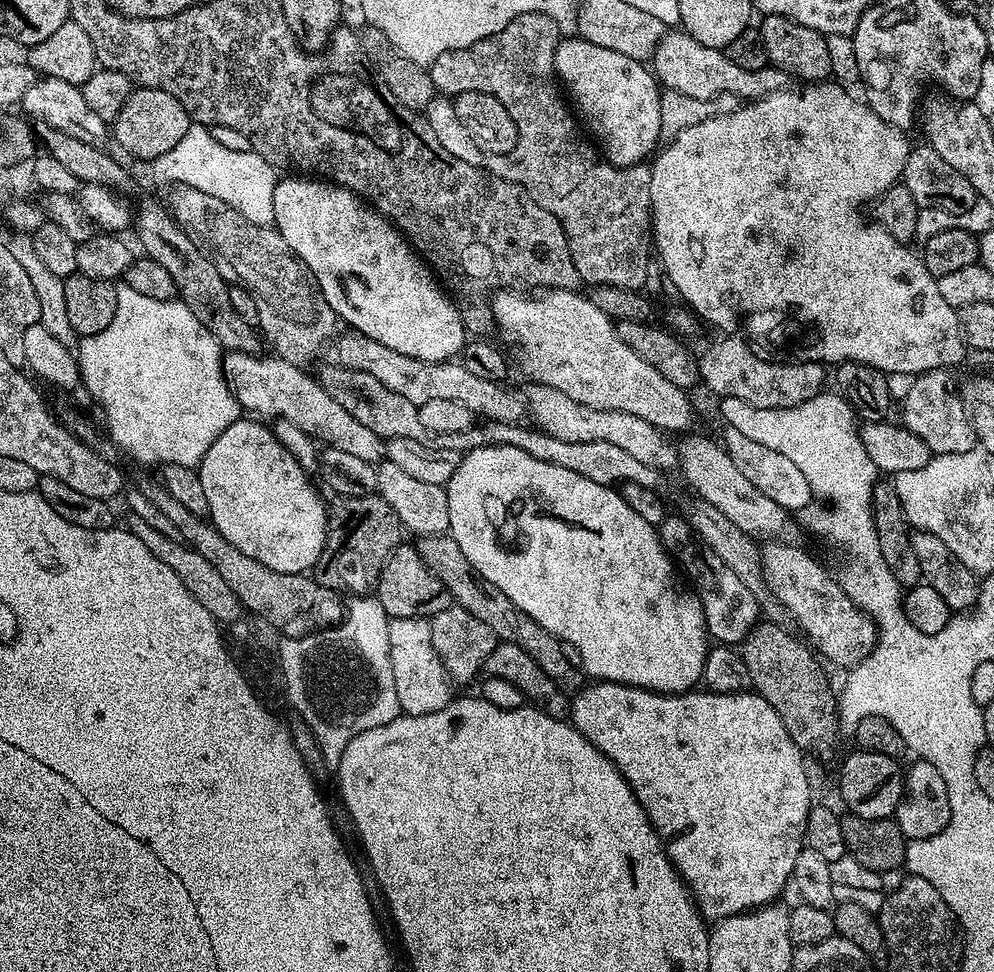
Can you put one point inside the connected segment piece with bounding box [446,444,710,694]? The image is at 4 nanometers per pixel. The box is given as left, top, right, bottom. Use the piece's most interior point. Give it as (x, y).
(583, 563)

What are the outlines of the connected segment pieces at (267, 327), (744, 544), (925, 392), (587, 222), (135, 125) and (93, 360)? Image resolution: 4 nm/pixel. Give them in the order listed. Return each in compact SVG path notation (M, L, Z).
M183 186L177 187L175 191L170 208L176 223L211 260L229 285L245 288L252 295L258 306L259 331L267 343L268 340L272 343L271 351L275 355L281 356L286 362L301 366L308 366L311 360L320 360L321 365L333 364L350 370L369 372L374 378L378 378L378 382L382 382L382 386L394 390L394 394L402 394L406 402L414 402L417 406L422 402L431 402L433 398L442 398L462 402L477 418L484 420L518 424L525 419L526 401L519 391L504 388L508 386L503 383L486 382L486 378L478 378L471 370L466 370L464 363L455 359L422 362L418 358L398 354L398 350L390 350L390 346L382 346L382 342L374 342L374 338L366 338L366 334L351 328L345 320L334 314L334 310L330 310L326 298L316 287L308 269L290 250L290 246L286 246L282 234L275 227L250 222L248 217L222 202L222 198L214 198L214 194L202 194L202 190Z
M692 498L692 501L682 512L690 522L692 529L704 539L706 546L710 546L710 550L714 550L718 554L718 558L722 558L722 562L726 562L726 566L730 566L730 570L734 570L734 574L738 574L738 578L742 578L742 582L746 582L746 590L750 590L750 594L756 596L763 615L773 624L784 624L786 620L785 610L774 598L774 594L768 591L768 584L764 580L762 558L760 557L761 545L754 537L746 534L746 530L734 526L734 522L730 522L730 518L726 518L726 514L721 514L716 507L710 506L710 502L705 500Z
M937 370L917 375L909 383L913 384L909 386L908 393L904 396L904 417L902 417L904 427L910 428L914 434L921 436L932 447L933 453L936 454L942 452L965 452L977 447L978 444L976 431L972 428L972 418L964 406L961 393L958 391L958 384L952 381L952 375L953 373L948 370Z
M521 16L496 39L486 40L476 45L471 51L451 52L443 56L439 62L430 65L435 91L443 89L455 92L456 89L484 91L498 98L514 118L514 126L518 130L518 138L514 150L509 152L489 152L478 146L471 132L438 131L438 142L454 154L454 158L462 158L462 162L477 164L498 178L509 180L524 188L526 194L538 206L550 210L554 218L562 222L568 235L572 261L578 270L581 281L585 285L602 285L643 289L648 280L648 267L654 264L654 233L652 230L652 203L650 202L650 178L652 169L647 163L631 164L628 168L619 168L609 164L598 151L597 145L590 142L582 131L573 109L564 105L561 85L558 83L554 54L558 50L562 37L553 28L553 22L544 16Z
M133 87L122 110L118 110L114 121L114 140L117 140L136 160L151 162L157 160L166 150L174 150L182 137L188 133L190 117L188 111L166 90Z
M119 283L116 287L117 311L114 314L114 322L106 326L93 336L85 336L78 344L78 359L80 362L80 379L83 387L88 387L88 392L100 403L100 408L104 411L104 416L108 419L108 432L113 444L121 453L124 452L132 460L137 460L140 464L173 464L174 466L186 466L196 468L200 459L210 450L210 446L226 426L233 424L235 420L241 419L242 409L234 398L234 394L228 389L228 383L224 381L224 365L222 363L222 349L220 343L210 334L210 330L203 326L202 322L194 316L188 309L180 308L183 300L159 300L158 298L145 298L143 294L135 292L130 286Z

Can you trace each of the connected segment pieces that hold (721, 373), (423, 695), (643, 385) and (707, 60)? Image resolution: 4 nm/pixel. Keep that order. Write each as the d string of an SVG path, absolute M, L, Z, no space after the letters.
M728 334L720 339L724 340L714 341L698 356L700 384L708 387L716 398L742 398L742 402L750 402L750 406L755 408L789 408L814 398L825 387L826 368L823 364L810 360L783 365L779 358L767 360L766 357L759 356L743 335Z
M420 616L389 619L390 666L394 666L394 686L398 689L398 708L403 715L434 714L432 702L438 702L438 686L454 686L434 650L430 623Z
M550 288L543 294L529 294L524 290L500 290L491 297L492 319L495 327L498 332L500 328L501 334L510 343L516 344L517 350L520 351L520 368L529 376L527 379L537 384L550 386L554 390L562 390L562 394L574 398L574 402L582 402L582 406L594 406L594 410L622 410L622 414L638 414L638 418L646 418L646 422L650 422L656 428L663 428L669 434L687 433L691 429L688 427L692 424L692 404L688 401L689 393L685 389L676 388L674 382L662 378L662 374L658 374L658 370L654 366L650 366L650 362L646 362L641 356L634 354L634 350L630 350L630 346L626 346L626 342L622 342L622 338L618 338L613 319L594 306L587 295L579 296L580 294L579 291L571 288Z
M683 30L665 31L651 58L650 68L657 81L667 91L668 88L672 91L669 93L685 100L690 98L712 100L722 94L734 94L742 102L751 102L769 96L772 92L781 91L790 84L790 78L782 70L771 66L762 70L746 70L730 62L727 51L702 46L702 42L698 42L689 32Z

